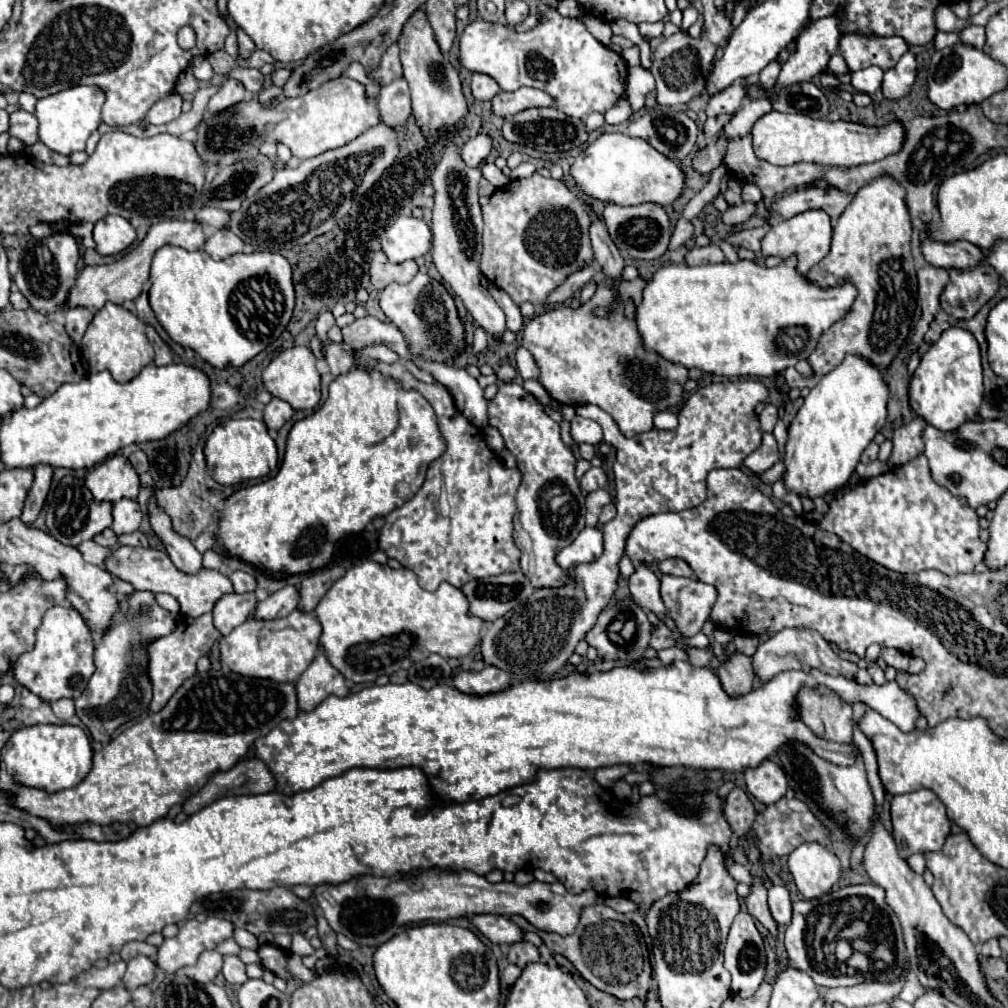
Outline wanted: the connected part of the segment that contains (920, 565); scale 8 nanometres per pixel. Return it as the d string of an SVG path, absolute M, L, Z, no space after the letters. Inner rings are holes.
M925 454L831 500L827 516L817 524L821 530L837 534L859 554L899 574L919 574L929 568L947 576L973 572L987 550L987 544L979 540L975 510L963 506L963 500L931 480Z

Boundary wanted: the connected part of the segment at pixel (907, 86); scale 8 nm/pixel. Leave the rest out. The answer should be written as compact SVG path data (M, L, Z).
M905 52L903 58L897 62L895 68L887 70L883 76L883 86L881 92L887 100L899 100L909 94L917 74L917 64L913 52Z

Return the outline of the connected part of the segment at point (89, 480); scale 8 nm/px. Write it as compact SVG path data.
M115 454L87 472L85 486L91 490L95 500L107 500L115 504L121 498L137 498L139 476L123 454Z

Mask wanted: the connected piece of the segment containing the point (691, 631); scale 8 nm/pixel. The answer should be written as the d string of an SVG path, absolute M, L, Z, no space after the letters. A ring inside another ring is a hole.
M661 576L661 598L681 638L691 638L709 620L717 592L695 578Z

